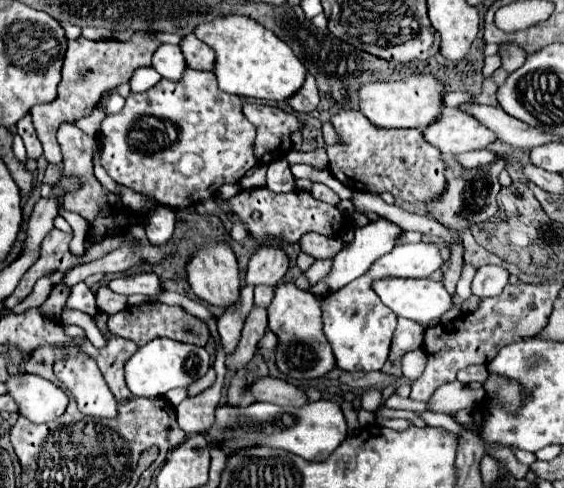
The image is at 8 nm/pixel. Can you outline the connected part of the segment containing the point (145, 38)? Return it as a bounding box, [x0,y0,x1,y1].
[31,31,161,165]

